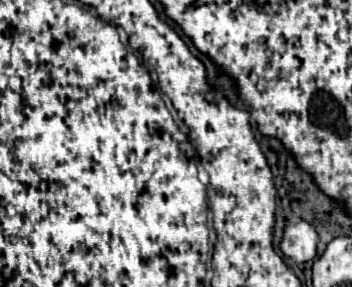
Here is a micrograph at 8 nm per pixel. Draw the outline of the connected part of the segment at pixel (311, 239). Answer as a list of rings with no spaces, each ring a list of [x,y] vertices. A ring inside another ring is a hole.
[[[299,221],[293,225],[285,225],[283,237],[279,241],[279,249],[295,263],[305,263],[317,255],[317,243],[319,237],[315,229],[307,221]]]

